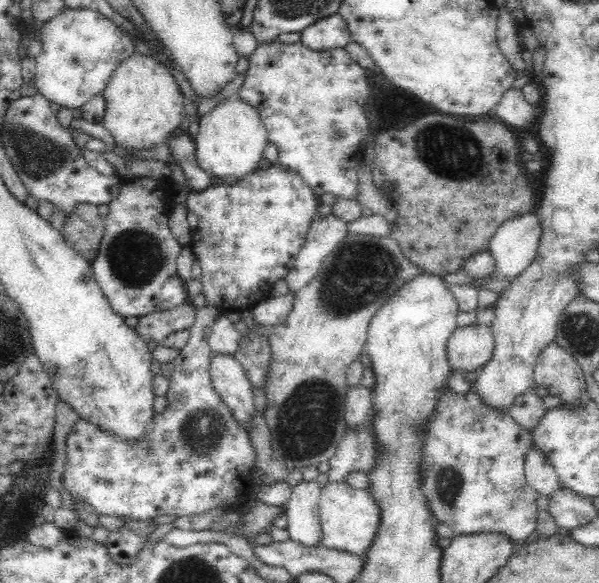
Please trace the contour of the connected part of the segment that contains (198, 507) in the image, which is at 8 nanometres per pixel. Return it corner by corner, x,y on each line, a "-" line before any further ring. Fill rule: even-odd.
204,306
196,312
195,324
188,330
189,339
188,342
181,348
180,354
172,361
173,368
168,374
169,388
165,394
166,400
168,400
168,406
162,413
154,414
152,418
152,424
150,424
150,430
146,432
146,436
142,436
142,440
138,440
136,444
129,444
125,440
122,440
120,436
116,436
111,432
100,430
95,424
92,424
88,420
80,419
71,428
70,434
68,434
68,448
66,465
64,465
64,472
62,476
62,484
67,488
71,494
72,501
74,502
74,510
76,510
78,503
83,500
94,507
96,514
106,514
106,516
130,516
134,519
152,520
156,516
162,516
163,514
176,515
176,518
180,516
186,516
191,514
199,514
216,509
217,507
223,507
224,510
236,510
239,511
244,504
247,504
251,495
250,490
253,485
253,472
255,465
254,449
252,443
249,441
248,431
242,428
242,425
238,425
238,421
234,419
232,411
226,407
226,403
222,401
218,392
211,384
211,376
209,373
211,348
204,338
204,331
207,327
211,327
211,324
215,322
217,316
222,314
220,308
214,306

